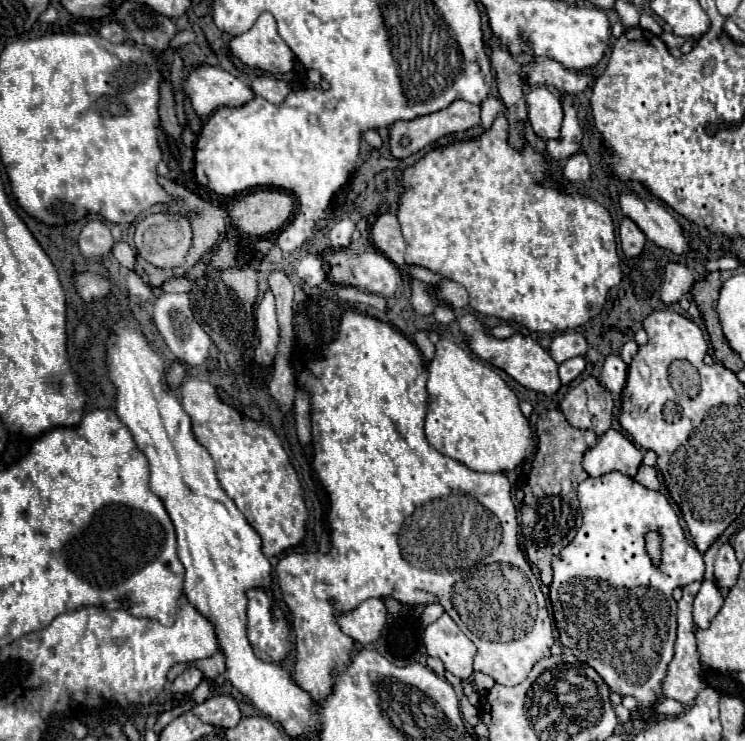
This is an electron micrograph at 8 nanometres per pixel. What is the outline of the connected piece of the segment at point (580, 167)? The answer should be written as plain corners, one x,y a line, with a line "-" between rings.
576,153
568,159
562,179
566,179
566,181
588,181
590,175
592,175
590,159
586,157
586,153

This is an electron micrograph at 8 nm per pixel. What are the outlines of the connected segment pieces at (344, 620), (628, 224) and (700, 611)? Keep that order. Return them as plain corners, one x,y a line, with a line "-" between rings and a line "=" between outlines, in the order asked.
368,599
358,609
338,617
340,629
362,645
378,641
386,625
386,605
382,599
=
628,217
622,219
618,237
620,237
620,245
622,245
622,251
626,257
638,257
642,253
646,237
632,219
628,219
=
702,581
702,587
694,599
694,633
700,629
708,629
710,621
718,615
718,609
722,609
722,593
716,589
714,581

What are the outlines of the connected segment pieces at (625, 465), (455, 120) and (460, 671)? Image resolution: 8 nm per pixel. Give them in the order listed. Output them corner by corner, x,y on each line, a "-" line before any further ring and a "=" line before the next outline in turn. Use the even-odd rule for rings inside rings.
608,429
582,461
582,467
590,477
602,477
610,471
620,471
626,477
634,477
640,465
642,453
616,429
=
454,101
450,107
446,107
442,111
436,111
436,113
424,115
424,117
416,117
412,121
396,121
394,125
390,125
390,153
392,153
394,159
404,159
404,157
424,149
426,145
438,141
444,135
462,133
462,131
466,131
466,129
470,129
478,123
480,123
480,107
478,105
472,105
472,103
466,103
466,101
-
404,135
410,137
410,145
406,149
400,147
400,139
=
446,613
426,627
424,647
430,657
440,659
446,671
461,680
467,680
474,673
472,661
476,655
476,645
458,629
458,625

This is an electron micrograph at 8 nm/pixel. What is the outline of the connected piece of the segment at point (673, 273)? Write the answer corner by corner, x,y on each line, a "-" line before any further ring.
672,261
664,269
664,285
662,285
662,301
676,303
694,283
694,275
690,269
678,261

